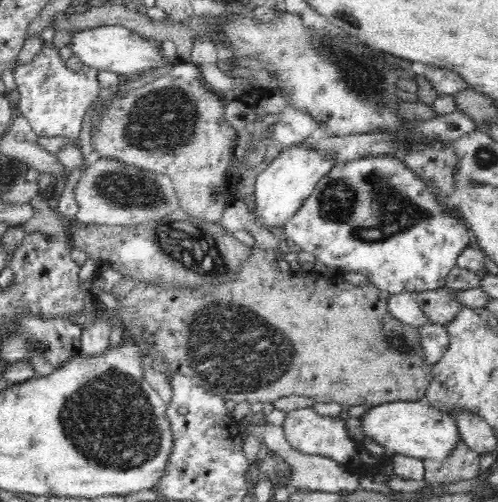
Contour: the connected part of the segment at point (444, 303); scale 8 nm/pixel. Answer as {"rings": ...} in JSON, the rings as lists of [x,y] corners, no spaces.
{"rings":[[[442,289],[414,291],[411,296],[430,323],[445,324],[461,310],[461,305],[451,300]]]}

